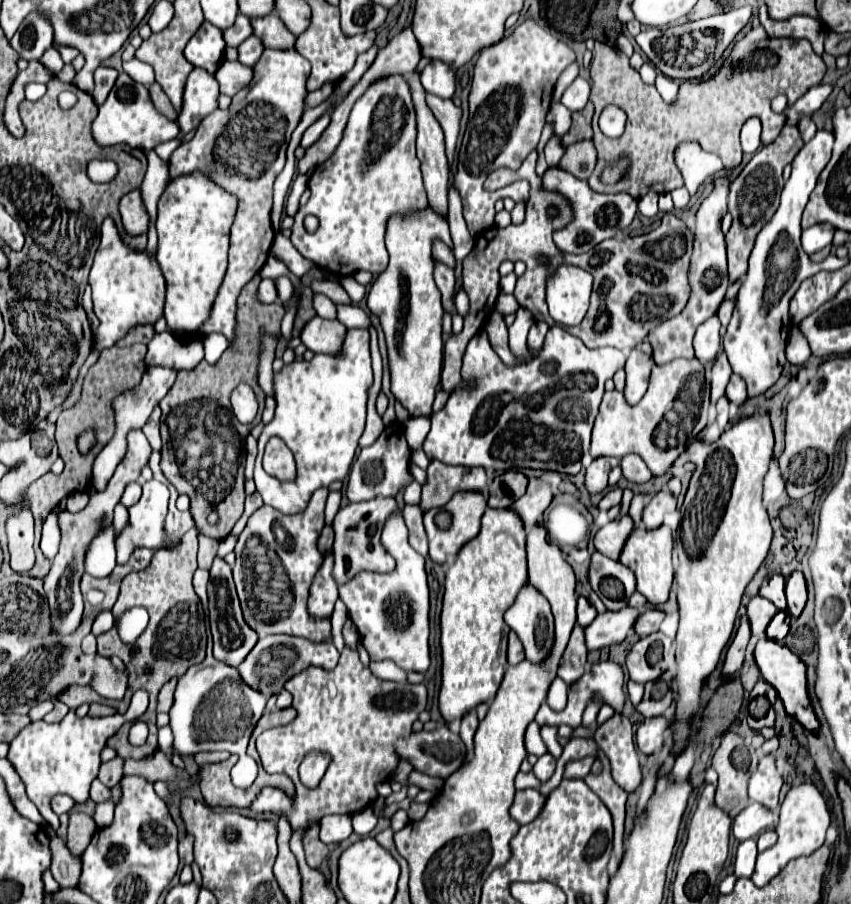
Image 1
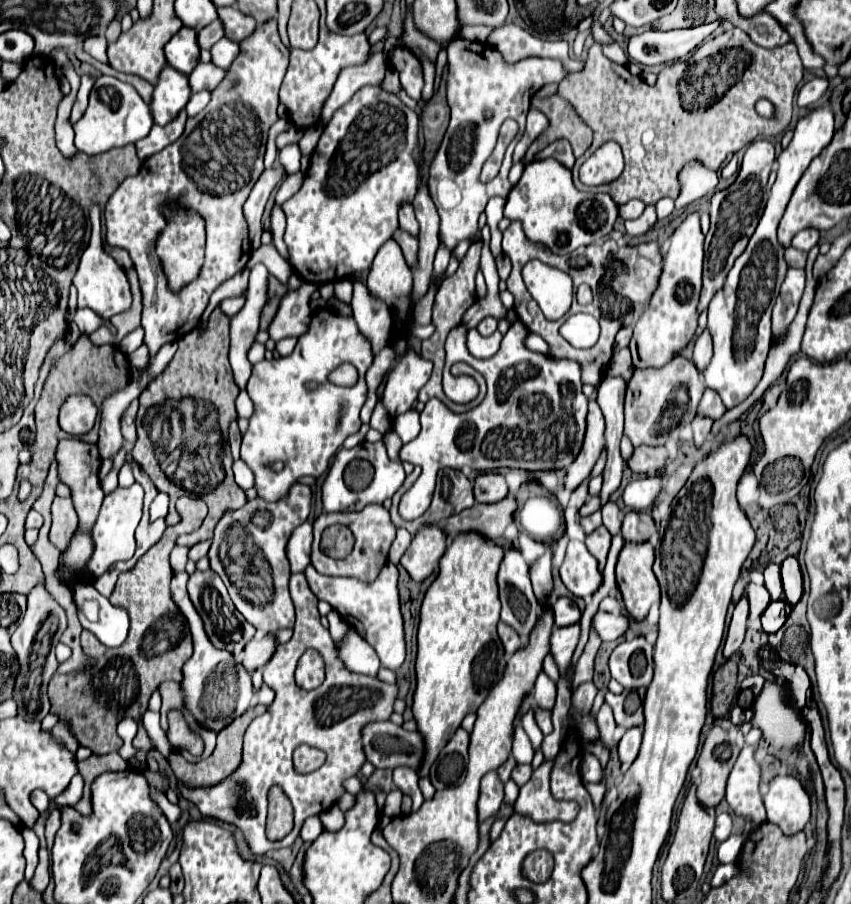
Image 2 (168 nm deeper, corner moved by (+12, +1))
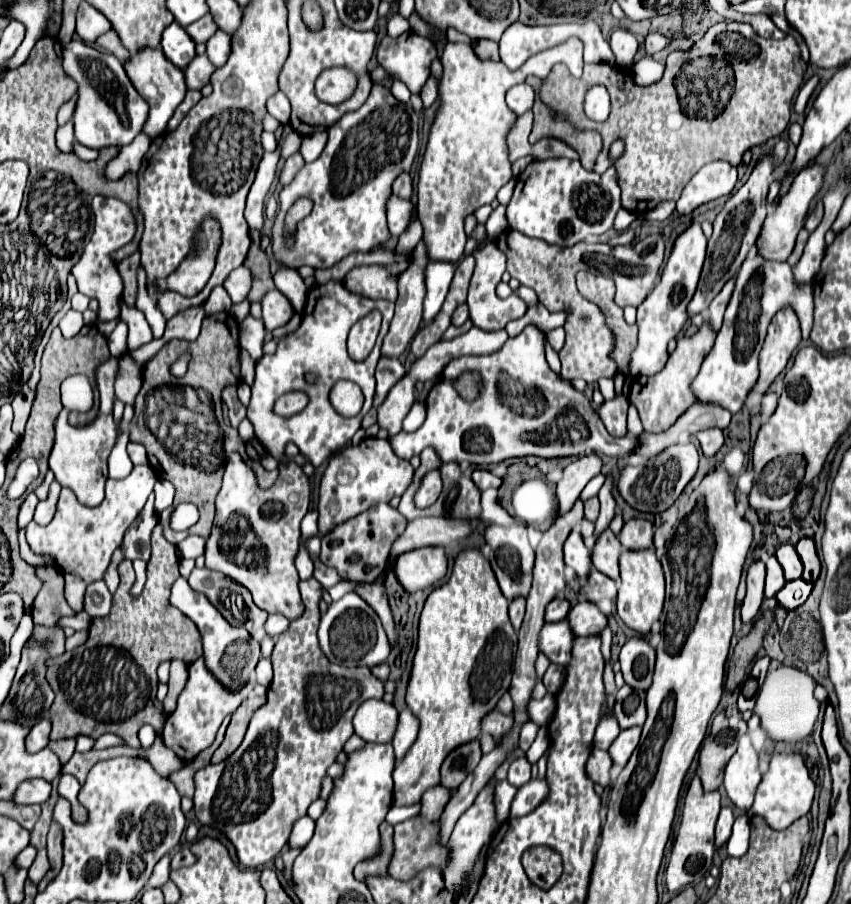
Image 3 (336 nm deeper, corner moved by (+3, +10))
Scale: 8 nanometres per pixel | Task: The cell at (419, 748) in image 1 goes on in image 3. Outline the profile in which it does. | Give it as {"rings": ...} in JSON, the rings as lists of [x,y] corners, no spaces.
{"rings":[[[367,700],[353,716],[353,730],[365,742],[391,742],[397,710],[383,700]]]}

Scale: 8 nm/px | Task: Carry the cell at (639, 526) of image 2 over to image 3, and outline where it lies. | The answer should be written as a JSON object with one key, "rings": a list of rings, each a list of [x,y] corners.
{"rings":[[[633,518],[625,522],[619,540],[627,550],[647,550],[653,546],[653,524],[643,518]]]}

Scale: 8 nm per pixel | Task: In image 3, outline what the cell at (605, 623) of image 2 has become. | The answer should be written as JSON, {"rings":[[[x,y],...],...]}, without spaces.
{"rings":[[[579,602],[569,610],[567,622],[575,636],[591,636],[599,634],[607,626],[607,616],[601,610],[597,610],[595,604]]]}

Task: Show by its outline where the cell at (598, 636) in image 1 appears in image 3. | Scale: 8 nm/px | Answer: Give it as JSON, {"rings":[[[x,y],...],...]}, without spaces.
{"rings":[[[551,622],[551,624],[543,624],[541,632],[539,632],[539,652],[545,654],[553,664],[565,666],[567,658],[569,658],[569,646],[571,646],[571,638],[575,638],[569,630],[567,630],[567,622]]]}

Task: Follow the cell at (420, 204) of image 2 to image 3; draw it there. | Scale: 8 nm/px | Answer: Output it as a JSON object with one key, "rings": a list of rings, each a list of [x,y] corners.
{"rings":[[[423,242],[415,246],[411,266],[399,274],[399,298],[395,302],[395,316],[391,320],[391,328],[383,340],[381,356],[383,358],[399,358],[411,338],[417,334],[421,326],[423,312],[423,266],[429,262],[425,254]]]}

